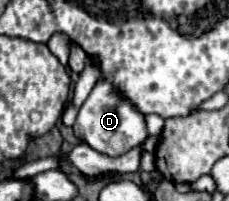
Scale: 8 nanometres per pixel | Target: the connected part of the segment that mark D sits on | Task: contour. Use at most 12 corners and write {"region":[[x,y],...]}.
{"region":[[98,79],[72,129],[110,157],[148,137],[144,113]]}

